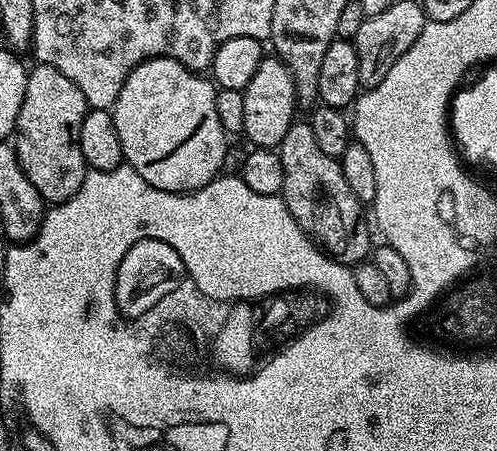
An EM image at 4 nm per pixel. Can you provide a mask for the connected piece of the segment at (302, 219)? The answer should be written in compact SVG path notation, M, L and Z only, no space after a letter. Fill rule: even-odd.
M293 122L278 148L282 157L282 173L286 173L282 192L284 204L309 239L331 259L345 265L363 263L374 247L368 236L368 227L364 224L365 208L358 197L354 197L350 185L346 185L339 162L326 157L326 153L318 149L311 122L300 122Z

